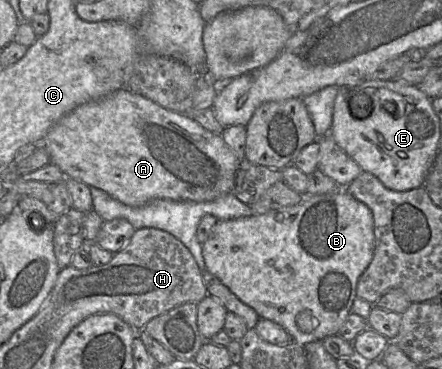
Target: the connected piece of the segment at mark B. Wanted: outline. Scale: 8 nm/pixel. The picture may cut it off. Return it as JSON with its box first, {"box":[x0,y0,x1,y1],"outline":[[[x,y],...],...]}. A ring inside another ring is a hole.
{"box":[202,188,374,346],"outline":[[[344,188],[321,195],[304,194],[302,200],[293,206],[271,210],[264,214],[253,214],[229,220],[217,220],[208,239],[202,244],[202,254],[206,270],[217,277],[240,301],[254,309],[259,318],[268,319],[282,326],[290,334],[292,342],[304,346],[309,342],[321,341],[327,336],[337,335],[346,318],[351,313],[351,307],[356,298],[358,279],[368,267],[374,255],[373,215],[367,205],[354,198]],[[303,310],[309,311],[313,317],[314,330],[310,333],[302,332],[296,323],[297,314]]]}

